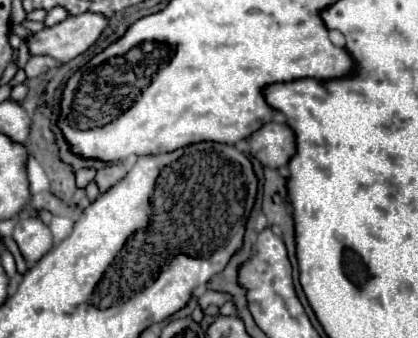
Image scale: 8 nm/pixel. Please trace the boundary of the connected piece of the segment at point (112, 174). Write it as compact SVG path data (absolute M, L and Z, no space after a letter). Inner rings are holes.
M112 163L112 165L106 165L102 169L98 169L96 173L96 183L100 187L100 193L104 193L106 189L110 189L114 183L118 183L118 179L122 179L126 175L126 169L124 165L118 165L118 163Z

